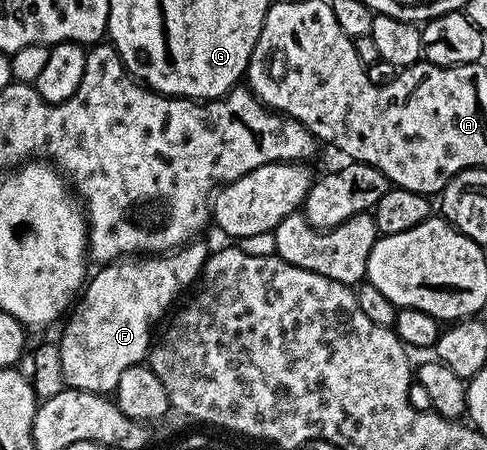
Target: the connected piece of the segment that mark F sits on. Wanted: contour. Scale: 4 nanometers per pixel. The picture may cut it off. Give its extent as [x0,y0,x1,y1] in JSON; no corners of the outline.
[57,238,211,393]

